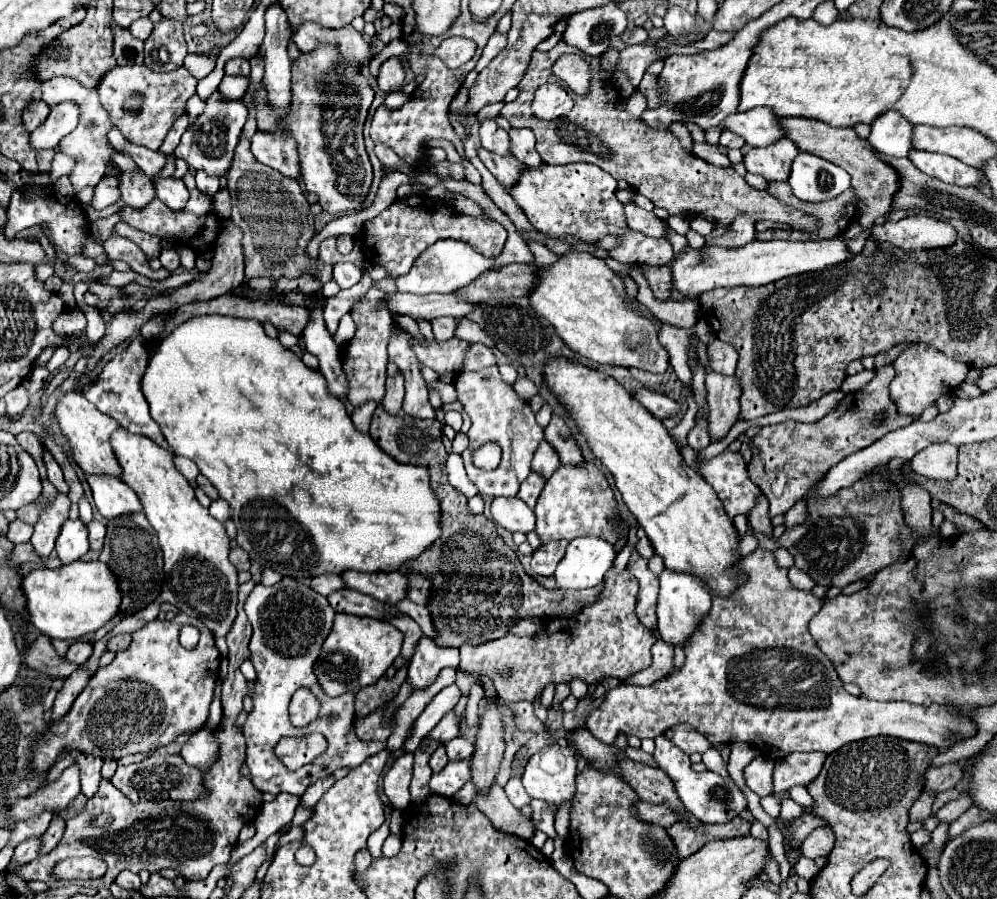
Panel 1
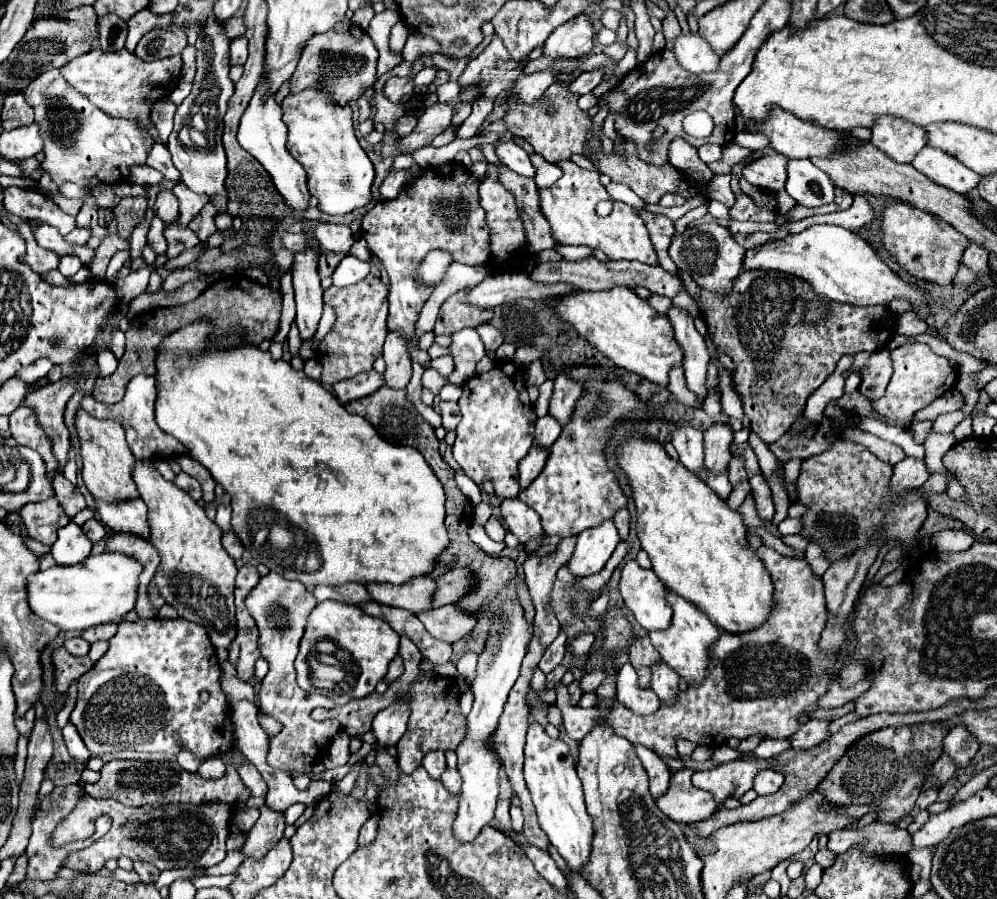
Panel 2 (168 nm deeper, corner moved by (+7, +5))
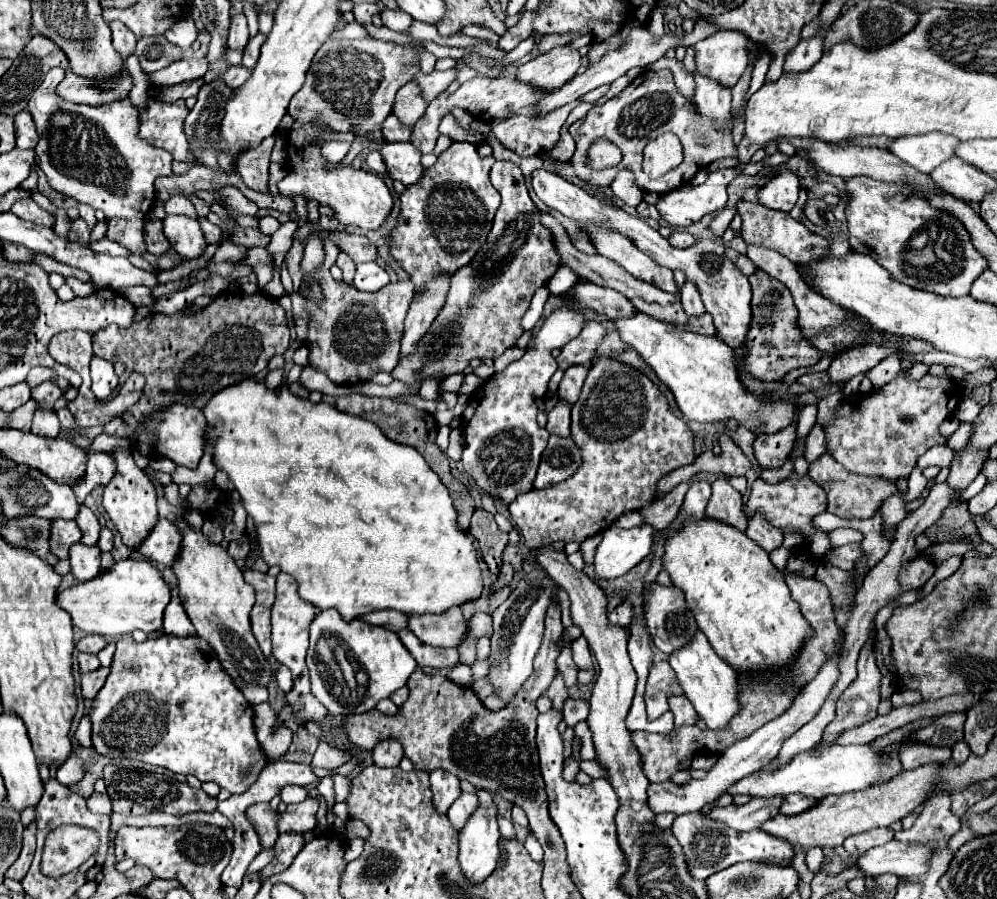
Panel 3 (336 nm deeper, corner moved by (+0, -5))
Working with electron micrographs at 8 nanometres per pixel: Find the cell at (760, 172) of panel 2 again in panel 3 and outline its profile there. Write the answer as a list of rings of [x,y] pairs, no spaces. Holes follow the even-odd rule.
[[[780,171],[766,187],[758,191],[758,201],[766,205],[768,209],[778,209],[778,211],[792,211],[798,199],[798,177],[792,171]]]

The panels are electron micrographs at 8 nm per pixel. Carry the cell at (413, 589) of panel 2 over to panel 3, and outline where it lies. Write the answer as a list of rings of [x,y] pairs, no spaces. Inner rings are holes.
[[[458,607],[444,615],[410,615],[410,631],[428,645],[434,647],[460,647],[468,631],[468,621]]]

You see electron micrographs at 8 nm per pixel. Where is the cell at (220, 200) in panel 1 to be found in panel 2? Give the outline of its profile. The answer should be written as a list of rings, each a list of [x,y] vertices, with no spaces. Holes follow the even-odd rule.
[[[209,201],[201,211],[199,215],[189,223],[189,229],[201,239],[201,241],[207,241],[209,235],[213,235],[217,229],[215,229],[215,223],[213,223],[213,217],[217,215],[217,209],[215,205]]]

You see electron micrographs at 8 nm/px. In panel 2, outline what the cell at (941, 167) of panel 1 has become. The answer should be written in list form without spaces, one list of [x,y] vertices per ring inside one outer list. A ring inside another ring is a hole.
[[[933,147],[921,149],[911,165],[917,171],[921,171],[923,175],[927,175],[931,181],[935,181],[955,193],[969,193],[981,181],[981,175],[967,169],[955,157],[951,157],[939,149],[933,149]]]

